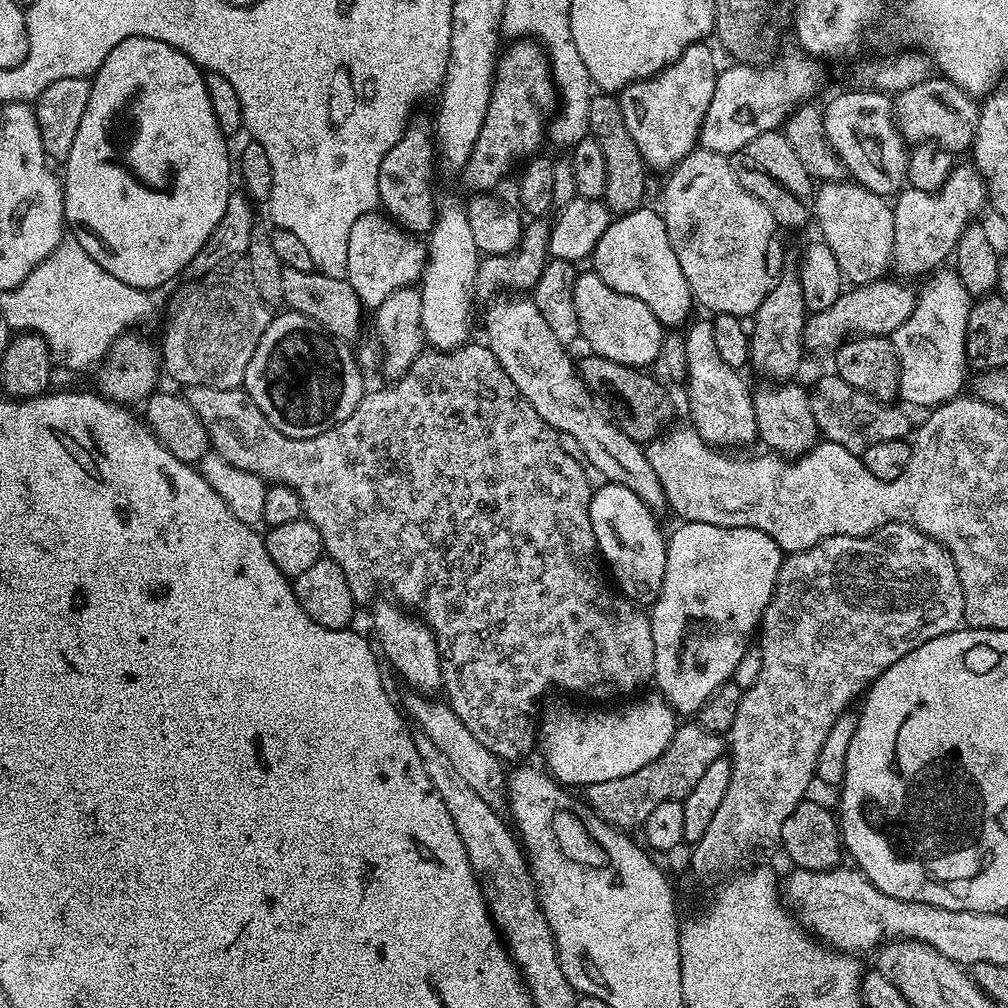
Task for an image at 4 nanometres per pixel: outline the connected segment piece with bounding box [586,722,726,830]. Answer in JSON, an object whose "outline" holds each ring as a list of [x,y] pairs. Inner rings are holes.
{"outline":[[[699,722],[681,723],[670,738],[670,746],[666,746],[654,762],[646,762],[642,770],[634,770],[634,774],[626,774],[626,778],[610,778],[610,782],[587,785],[587,807],[615,828],[639,829],[646,818],[650,818],[650,812],[662,806],[662,802],[684,801],[686,794],[690,794],[690,790],[694,790],[694,785],[702,779],[705,770],[725,752],[726,740],[721,733],[711,732]]]}

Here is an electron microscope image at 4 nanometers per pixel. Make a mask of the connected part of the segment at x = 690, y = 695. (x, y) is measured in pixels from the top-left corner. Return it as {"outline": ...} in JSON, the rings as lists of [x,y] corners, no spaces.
{"outline":[[[684,522],[679,525],[667,537],[668,545],[668,569],[662,578],[662,590],[658,599],[651,605],[650,619],[652,622],[652,633],[654,634],[654,670],[656,671],[655,679],[660,680],[659,695],[667,699],[668,705],[672,707],[673,712],[683,714],[683,712],[691,712],[696,714],[700,711],[700,706],[706,702],[707,698],[716,688],[725,687],[726,682],[731,681],[734,666],[738,666],[738,658],[742,654],[746,654],[746,650],[750,646],[748,640],[757,635],[758,625],[762,617],[764,617],[764,608],[770,602],[772,590],[778,578],[778,570],[780,569],[780,561],[782,553],[779,546],[772,542],[769,536],[764,536],[762,530],[754,530],[753,528],[723,528],[722,526],[710,526],[706,522]]]}

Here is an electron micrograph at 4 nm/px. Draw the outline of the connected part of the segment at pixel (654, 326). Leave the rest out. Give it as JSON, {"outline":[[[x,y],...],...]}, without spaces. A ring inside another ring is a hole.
{"outline":[[[593,270],[577,275],[572,297],[580,336],[595,355],[641,370],[659,361],[666,328],[644,302],[629,294],[616,293]]]}

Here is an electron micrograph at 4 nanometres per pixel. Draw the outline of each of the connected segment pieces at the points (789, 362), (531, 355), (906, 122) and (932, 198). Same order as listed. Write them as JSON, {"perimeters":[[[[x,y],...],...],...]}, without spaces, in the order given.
{"perimeters":[[[[792,262],[785,263],[784,271],[780,273],[779,278],[776,280],[776,285],[770,290],[770,294],[766,294],[766,298],[762,298],[762,306],[758,306],[758,310],[751,317],[750,320],[750,335],[748,338],[748,359],[750,361],[751,367],[756,367],[762,375],[765,376],[765,381],[768,382],[788,382],[793,379],[792,376],[800,368],[800,363],[803,362],[804,356],[806,357],[806,349],[804,347],[804,322],[806,319],[806,309],[804,306],[804,299],[802,298],[802,282],[800,281],[800,274],[797,265]]],[[[508,294],[503,298],[493,299],[489,304],[492,305],[489,306],[488,313],[484,316],[485,338],[483,337],[483,339],[486,341],[486,347],[494,354],[494,358],[498,358],[502,370],[506,370],[506,374],[510,374],[510,382],[514,382],[514,386],[518,386],[518,390],[526,398],[526,402],[530,402],[530,406],[534,406],[534,410],[538,410],[538,414],[542,414],[542,418],[557,432],[576,438],[583,459],[591,467],[600,470],[608,482],[621,484],[634,490],[634,494],[638,494],[638,498],[642,498],[642,502],[646,502],[648,507],[653,510],[660,510],[660,507],[663,509],[666,501],[662,482],[658,482],[658,474],[654,474],[654,470],[650,466],[647,451],[633,440],[613,417],[611,420],[600,409],[593,389],[584,383],[584,378],[580,375],[574,360],[572,364],[571,358],[568,357],[569,349],[558,338],[554,338],[554,330],[550,330],[550,326],[546,326],[546,318],[542,318],[542,314],[538,314],[538,306],[535,302],[531,298]]],[[[929,78],[918,82],[918,86],[910,86],[906,90],[895,93],[892,103],[892,117],[896,120],[896,128],[909,145],[940,144],[944,149],[953,154],[967,153],[972,146],[974,130],[978,124],[980,105],[967,92],[954,86],[943,78]]],[[[957,163],[952,173],[942,182],[942,186],[936,192],[918,190],[911,186],[900,189],[892,204],[894,214],[894,246],[892,247],[891,267],[896,268],[895,275],[900,278],[912,278],[908,276],[924,276],[935,273],[941,267],[944,259],[951,257],[956,250],[956,243],[966,230],[968,223],[980,212],[980,207],[985,207],[986,193],[984,190],[984,179],[971,163]]]]}

